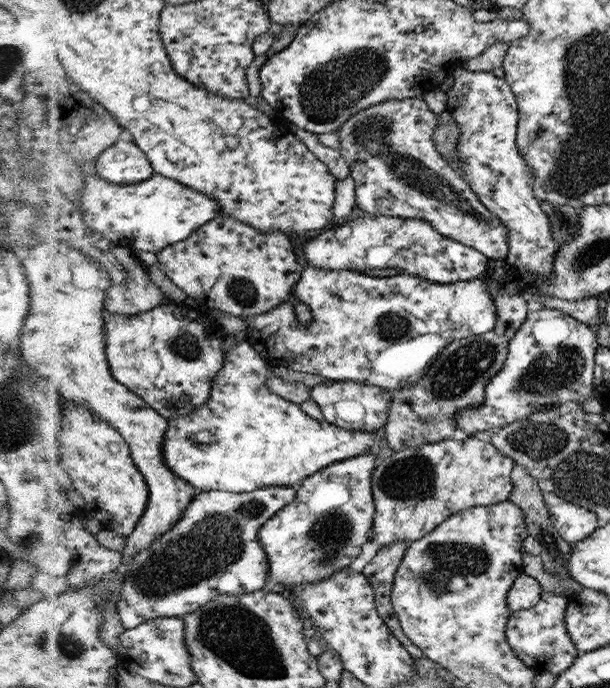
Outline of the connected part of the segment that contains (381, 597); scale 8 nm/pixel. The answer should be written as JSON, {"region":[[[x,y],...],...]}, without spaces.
{"region":[[[399,542],[380,547],[376,556],[366,564],[361,573],[371,581],[378,616],[386,623],[386,626],[390,627],[391,633],[401,642],[402,647],[419,660],[423,657],[423,652],[404,634],[390,602],[395,572],[403,561],[404,553],[409,545],[410,542]]]}

